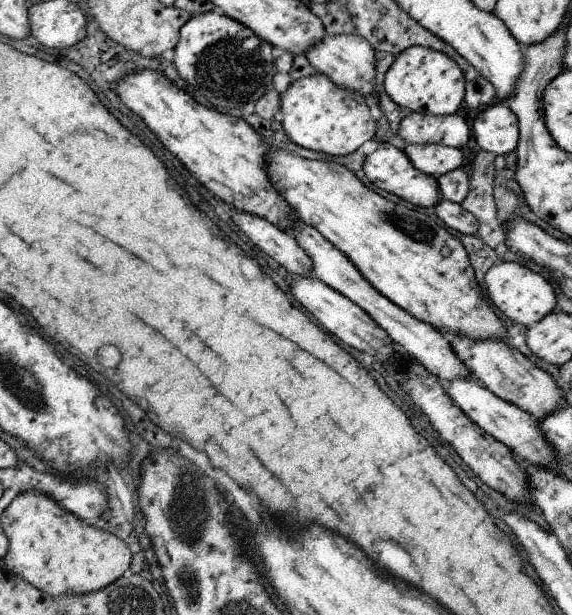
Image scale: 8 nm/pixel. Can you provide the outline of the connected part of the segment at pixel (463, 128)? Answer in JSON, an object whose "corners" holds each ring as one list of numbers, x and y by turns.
{"corners":[[411,111,400,121,397,135,406,145,441,144,458,150,473,137,471,127,457,113,436,116]]}

